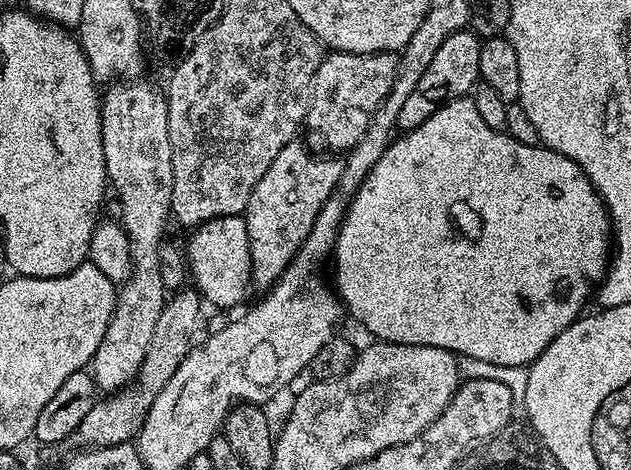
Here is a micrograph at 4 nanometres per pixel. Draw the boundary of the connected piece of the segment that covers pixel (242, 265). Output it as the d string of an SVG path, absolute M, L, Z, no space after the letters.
M217 216L214 220L206 220L199 224L197 228L189 233L190 241L186 244L186 252L184 251L184 259L188 265L189 275L192 277L193 287L197 288L199 293L204 297L207 305L215 304L218 308L234 308L246 296L246 287L251 287L252 281L250 278L250 239L246 233L246 222L242 216Z

